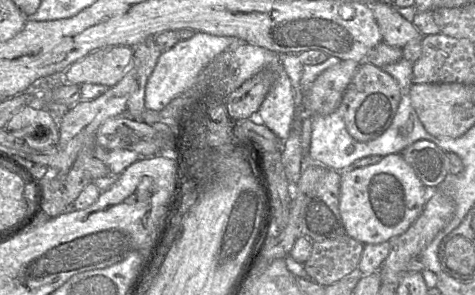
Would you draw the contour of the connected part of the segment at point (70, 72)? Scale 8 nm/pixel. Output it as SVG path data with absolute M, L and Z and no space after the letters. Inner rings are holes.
M114 46L97 50L74 62L64 72L64 81L82 85L102 84L113 87L125 76L133 61L133 50L128 46Z

